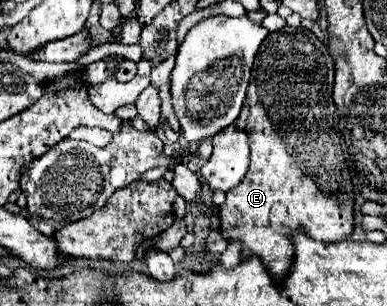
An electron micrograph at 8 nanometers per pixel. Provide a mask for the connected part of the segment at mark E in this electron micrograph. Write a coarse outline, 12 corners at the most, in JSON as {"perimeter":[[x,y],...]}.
{"perimeter":[[302,26],[266,36],[236,120],[250,168],[220,234],[292,266],[294,230],[354,232],[334,60]]}

